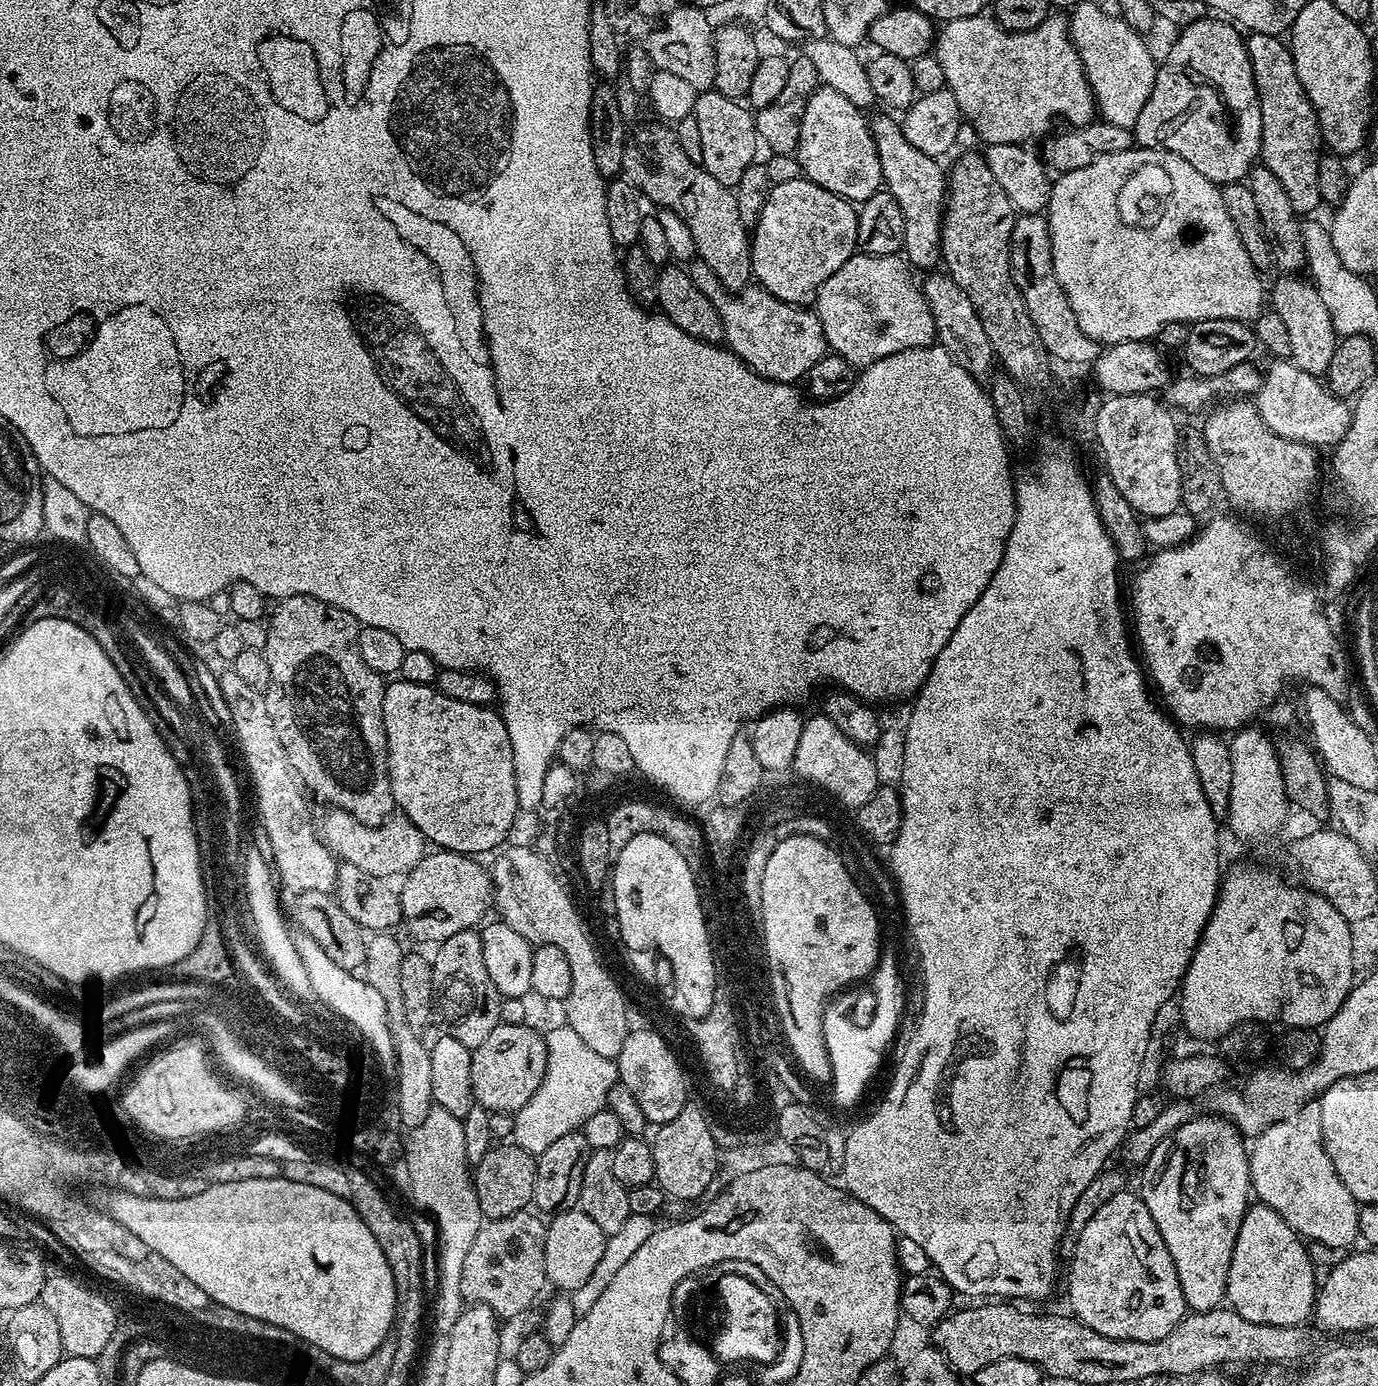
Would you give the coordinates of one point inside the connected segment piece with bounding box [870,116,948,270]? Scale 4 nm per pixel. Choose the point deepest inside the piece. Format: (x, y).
(915, 180)

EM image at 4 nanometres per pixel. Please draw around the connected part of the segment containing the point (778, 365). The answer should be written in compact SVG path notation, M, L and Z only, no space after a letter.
M699 258L693 259L687 265L686 271L690 274L694 286L713 303L714 309L718 312L724 331L723 343L731 348L742 363L751 366L759 376L764 376L767 380L774 382L795 385L803 381L808 375L810 366L814 366L814 362L818 362L818 358L822 358L829 351L826 334L822 330L822 322L816 317L811 307L782 302L774 298L774 294L770 294L759 286L747 286L738 292L729 292L719 278L707 268L706 262Z

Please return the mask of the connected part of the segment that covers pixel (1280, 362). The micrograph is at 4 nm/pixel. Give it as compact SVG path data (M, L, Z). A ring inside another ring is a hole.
M1276 358L1271 361L1268 372L1263 373L1260 381L1260 390L1254 397L1256 408L1260 411L1262 422L1267 428L1282 438L1290 438L1294 442L1311 444L1317 449L1323 450L1324 447L1339 444L1340 439L1346 434L1346 430L1352 421L1352 408L1349 407L1341 397L1329 392L1323 379L1306 374L1298 366L1292 364L1288 358Z

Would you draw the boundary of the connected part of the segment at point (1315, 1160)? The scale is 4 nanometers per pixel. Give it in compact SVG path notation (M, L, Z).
M1309 1102L1294 1114L1274 1122L1260 1135L1251 1141L1248 1153L1248 1169L1252 1179L1252 1192L1259 1203L1270 1206L1296 1231L1296 1235L1311 1243L1321 1243L1322 1246L1335 1250L1348 1250L1357 1243L1360 1231L1358 1230L1358 1214L1360 1204L1346 1190L1342 1178L1334 1170L1334 1162L1330 1162L1330 1154L1326 1154L1326 1146L1322 1138L1322 1114L1320 1105Z

